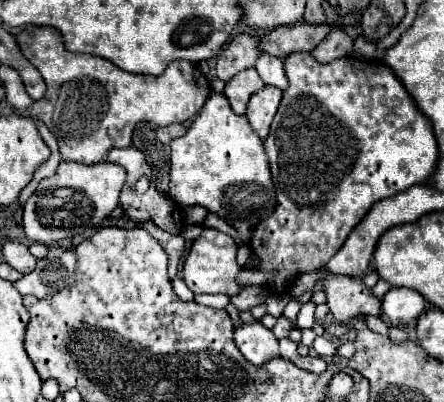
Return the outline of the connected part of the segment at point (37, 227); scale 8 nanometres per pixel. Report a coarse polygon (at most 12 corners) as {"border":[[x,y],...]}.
{"border":[[62,161],[24,207],[34,243],[96,229],[126,171]]}

